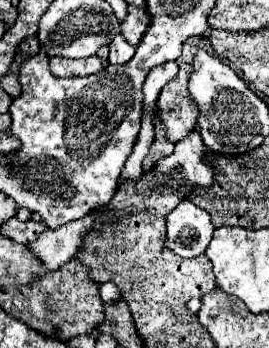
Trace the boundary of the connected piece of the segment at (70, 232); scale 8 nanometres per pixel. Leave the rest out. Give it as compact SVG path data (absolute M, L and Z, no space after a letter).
M89 214L81 220L61 226L57 230L45 230L39 236L39 240L29 242L27 248L47 270L57 270L75 256L77 246L81 244L83 236L87 234L87 226L91 226L91 224L95 224L95 220Z

